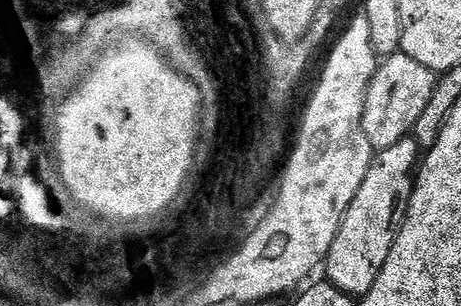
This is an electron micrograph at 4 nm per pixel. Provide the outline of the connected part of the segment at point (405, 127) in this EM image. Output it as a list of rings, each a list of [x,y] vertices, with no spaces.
[[[402,52],[393,53],[391,57],[385,57],[377,64],[364,104],[364,130],[373,150],[394,147],[394,143],[415,130],[418,119],[422,119],[422,111],[426,111],[426,105],[430,103],[437,80],[437,74]]]

